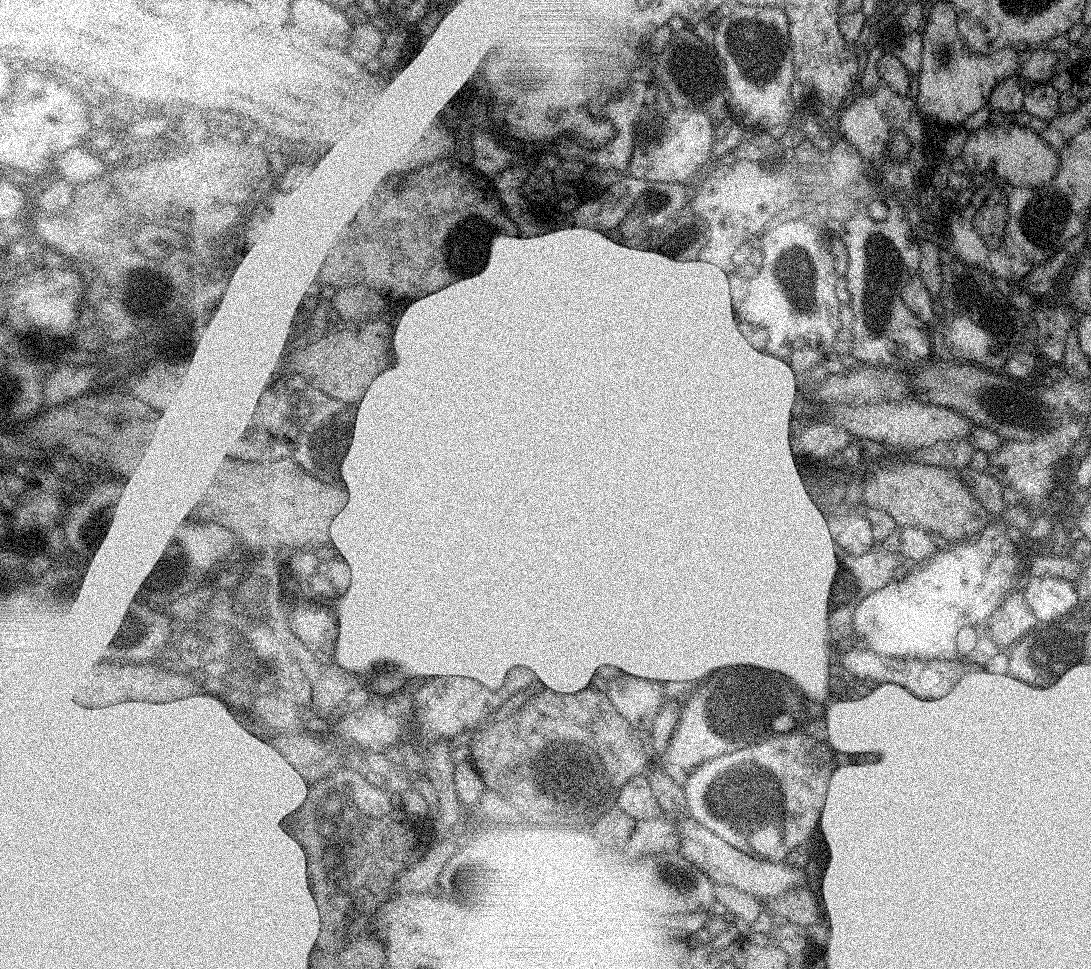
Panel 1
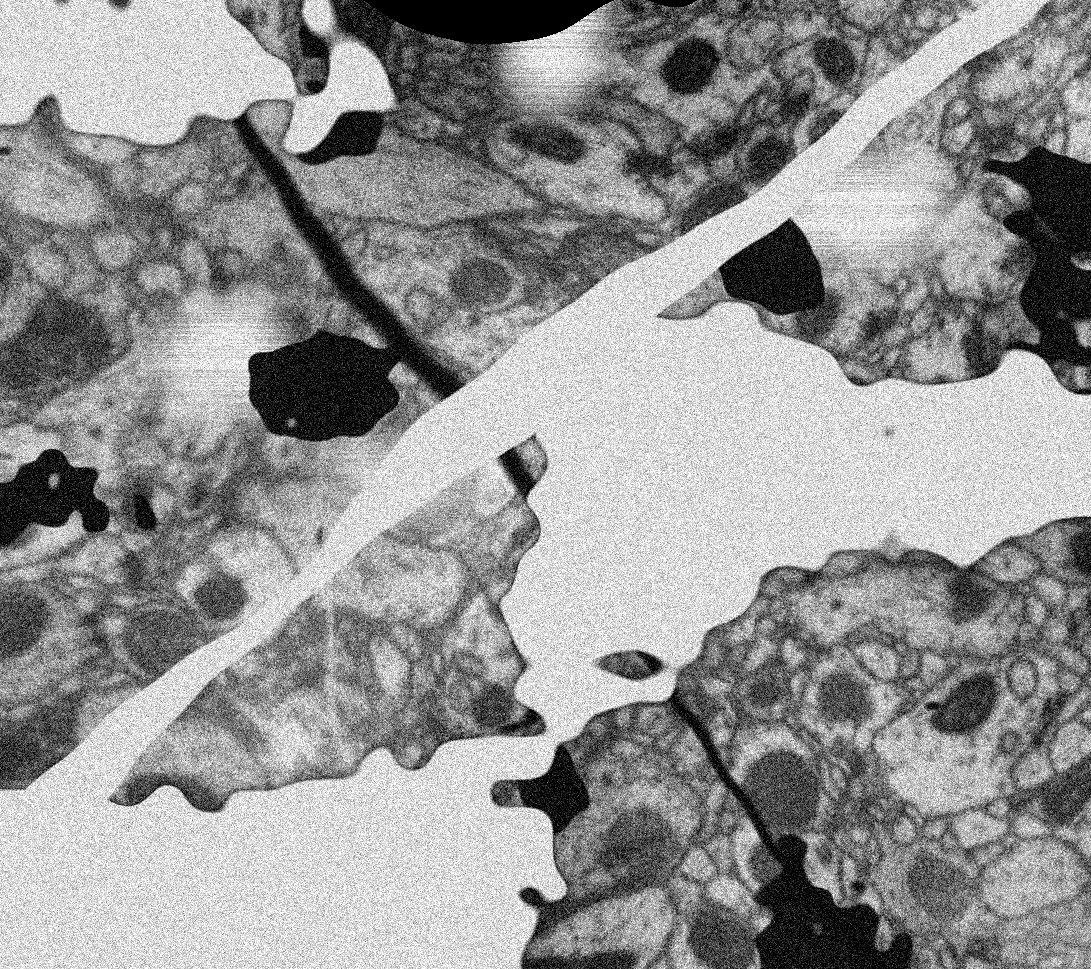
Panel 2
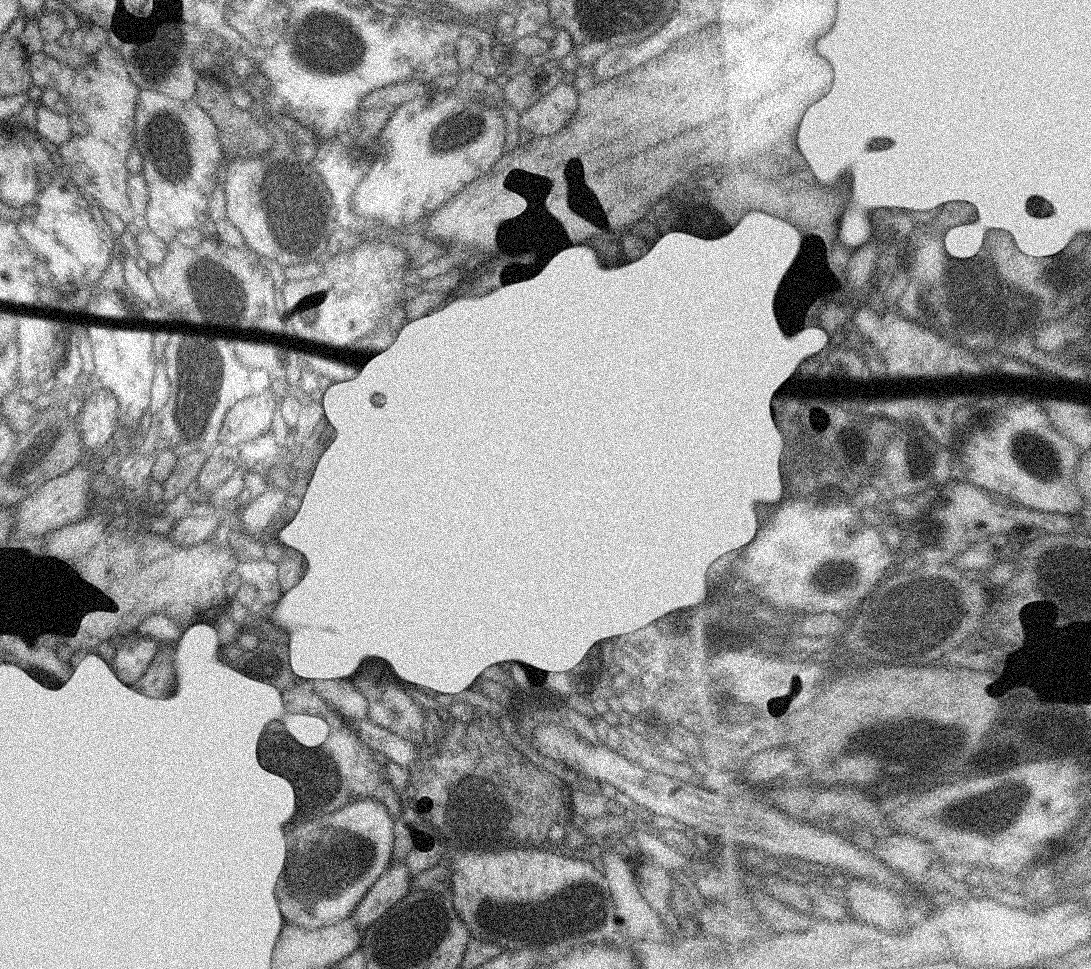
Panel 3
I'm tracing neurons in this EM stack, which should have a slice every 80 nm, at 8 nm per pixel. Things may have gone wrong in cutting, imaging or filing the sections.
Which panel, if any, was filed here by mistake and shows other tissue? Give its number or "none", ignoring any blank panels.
none

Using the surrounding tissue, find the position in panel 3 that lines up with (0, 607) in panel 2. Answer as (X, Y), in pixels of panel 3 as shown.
(1081, 562)

